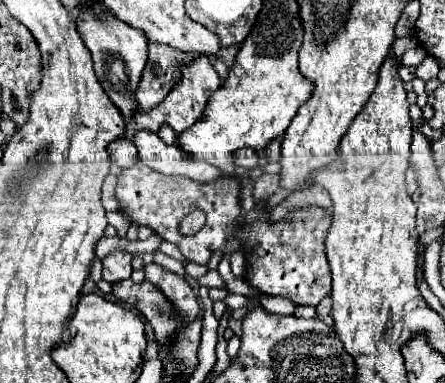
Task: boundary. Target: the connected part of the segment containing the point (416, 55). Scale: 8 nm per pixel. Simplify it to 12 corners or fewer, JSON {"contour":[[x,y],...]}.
{"contour":[[422,45],[402,55],[402,65],[420,65],[428,53]]}

